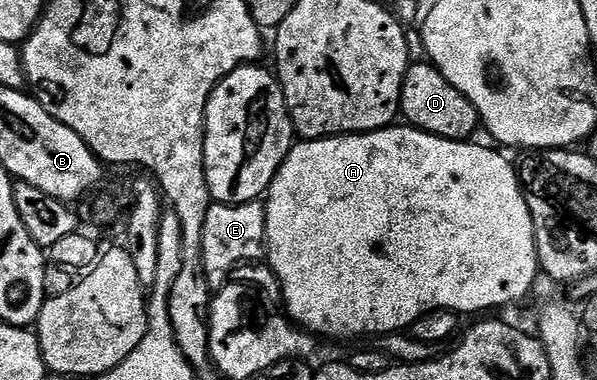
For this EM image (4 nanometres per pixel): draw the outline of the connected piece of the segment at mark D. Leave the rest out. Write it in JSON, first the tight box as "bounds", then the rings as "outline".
{"bounds":[401,61,479,140],"outline":[[[428,61],[414,62],[405,75],[405,84],[401,90],[402,116],[406,115],[408,122],[418,131],[429,131],[444,139],[468,140],[469,135],[476,127],[479,127],[479,116],[475,105],[447,81],[447,77],[438,67],[434,67]]]}

